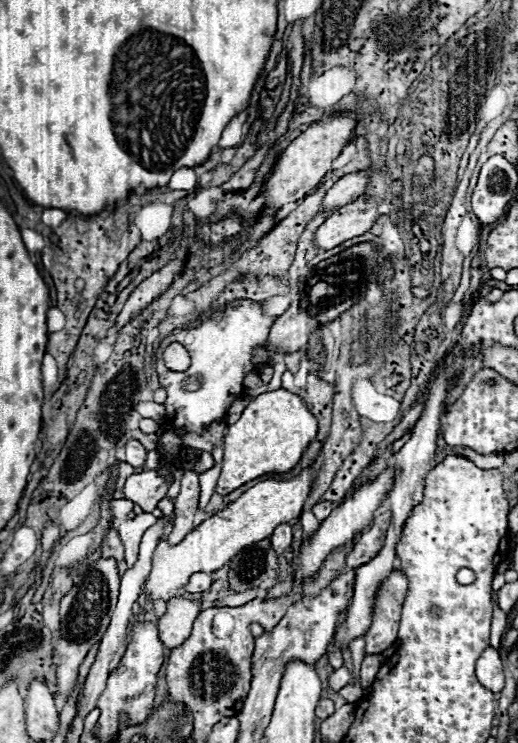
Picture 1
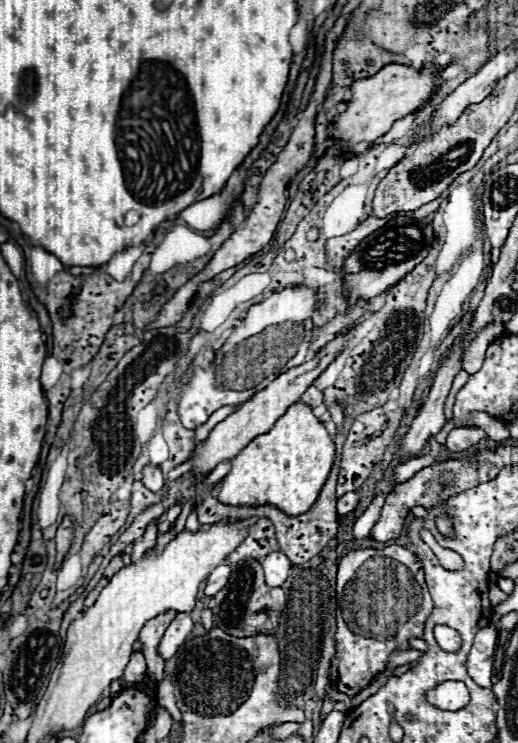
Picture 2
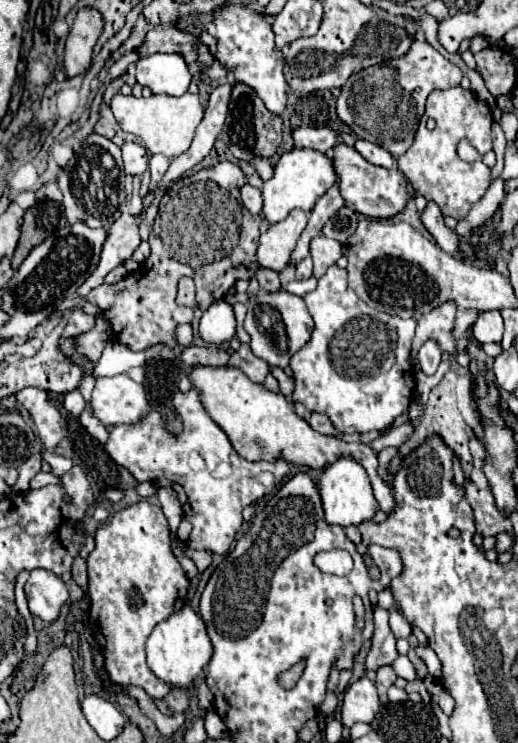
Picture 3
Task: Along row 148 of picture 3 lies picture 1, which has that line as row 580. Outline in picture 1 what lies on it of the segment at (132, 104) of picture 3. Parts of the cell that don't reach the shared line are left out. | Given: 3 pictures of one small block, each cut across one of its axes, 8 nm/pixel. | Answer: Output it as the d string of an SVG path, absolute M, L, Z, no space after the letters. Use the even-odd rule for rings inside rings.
M312 462L292 478L262 480L262 482L254 484L250 490L246 490L236 502L228 504L224 510L216 512L212 518L208 518L200 526L196 526L180 544L170 546L166 540L162 540L154 552L152 572L144 586L148 600L174 598L176 590L182 590L194 572L214 572L214 570L222 568L242 548L268 538L278 524L298 518L304 502L308 500L308 496L312 492L316 472L318 472L318 468Z

